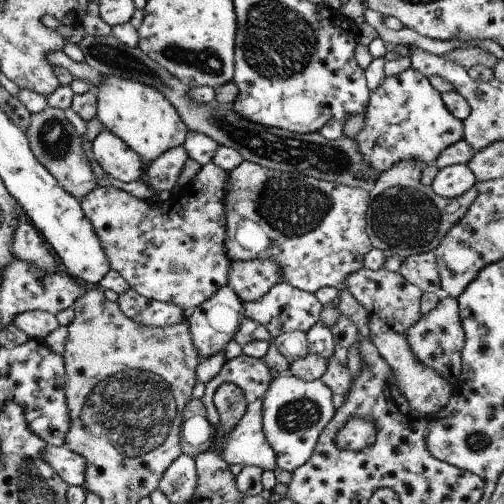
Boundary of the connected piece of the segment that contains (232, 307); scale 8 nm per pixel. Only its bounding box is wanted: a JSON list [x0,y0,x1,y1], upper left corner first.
[186,285,246,358]

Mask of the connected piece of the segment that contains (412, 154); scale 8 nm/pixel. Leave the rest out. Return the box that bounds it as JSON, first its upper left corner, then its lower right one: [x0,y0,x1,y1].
[354,67,463,174]

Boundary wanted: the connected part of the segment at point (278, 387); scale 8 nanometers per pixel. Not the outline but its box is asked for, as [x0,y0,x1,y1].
[262,373,335,473]

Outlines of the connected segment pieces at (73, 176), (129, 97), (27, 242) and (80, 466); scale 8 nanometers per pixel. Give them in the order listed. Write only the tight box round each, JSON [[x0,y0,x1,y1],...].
[[25,106,98,200],[95,76,189,165],[12,214,58,274],[42,446,86,487]]

